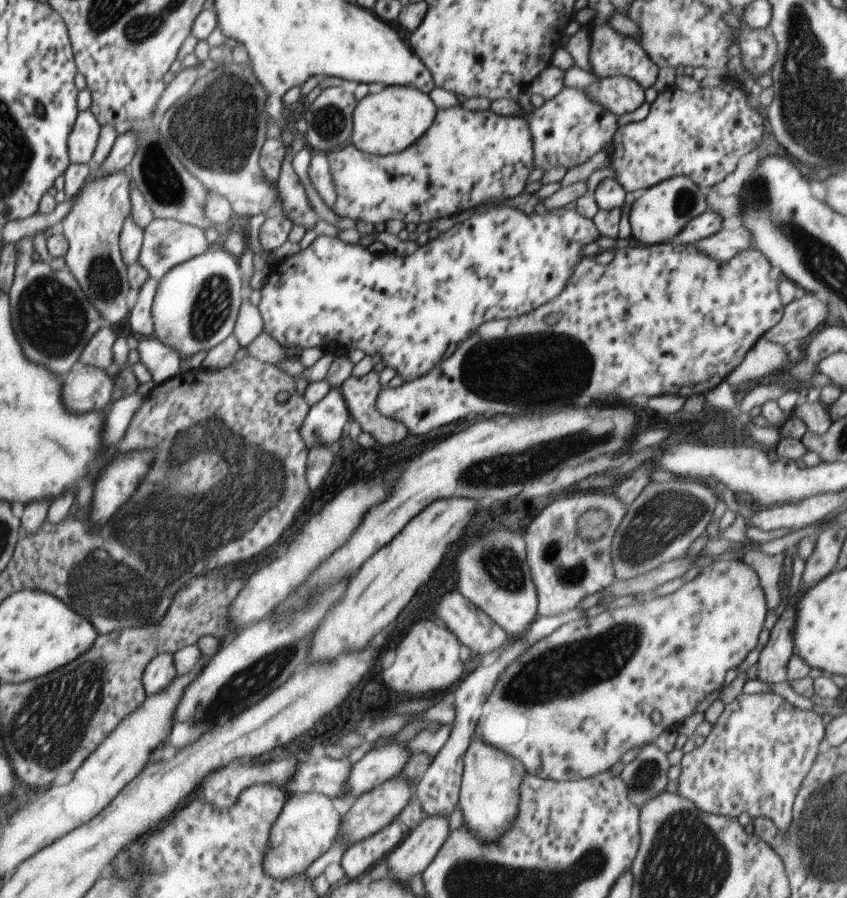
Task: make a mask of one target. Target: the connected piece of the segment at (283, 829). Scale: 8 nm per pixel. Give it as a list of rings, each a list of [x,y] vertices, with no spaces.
[[[318,792],[290,794],[287,807],[276,823],[272,850],[268,852],[268,876],[288,880],[304,874],[316,860],[327,855],[343,831],[345,813],[340,804],[327,794]]]

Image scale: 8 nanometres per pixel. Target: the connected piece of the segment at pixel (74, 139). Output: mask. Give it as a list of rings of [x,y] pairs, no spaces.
[[[92,109],[81,111],[79,122],[71,136],[71,162],[91,164],[102,134],[102,123]]]

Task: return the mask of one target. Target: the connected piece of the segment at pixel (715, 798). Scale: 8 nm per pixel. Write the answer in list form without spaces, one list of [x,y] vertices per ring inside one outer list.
[[[774,692],[751,695],[742,693],[725,706],[705,742],[683,754],[677,792],[704,812],[736,819],[746,812],[753,819],[769,818],[775,821],[779,829],[788,831],[794,825],[794,798],[799,794],[803,780],[810,774],[820,744],[826,736],[827,728],[815,711],[800,710],[800,707],[792,706],[782,695]]]

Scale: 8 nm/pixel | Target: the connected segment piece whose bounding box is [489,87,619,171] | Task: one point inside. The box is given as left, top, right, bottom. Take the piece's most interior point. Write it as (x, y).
(570, 128)

